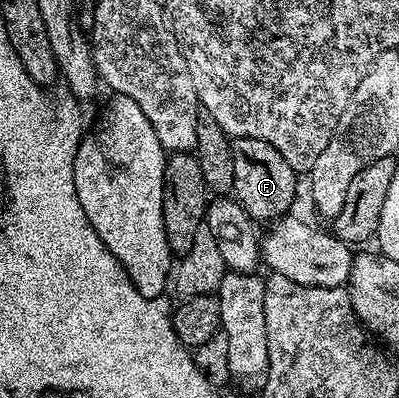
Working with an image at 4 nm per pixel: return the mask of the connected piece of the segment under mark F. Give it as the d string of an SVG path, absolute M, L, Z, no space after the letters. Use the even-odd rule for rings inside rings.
M231 138L231 151L235 201L241 203L245 212L249 212L249 216L259 224L286 215L290 211L287 209L295 202L297 172L287 163L285 156L281 156L273 144L256 138Z

